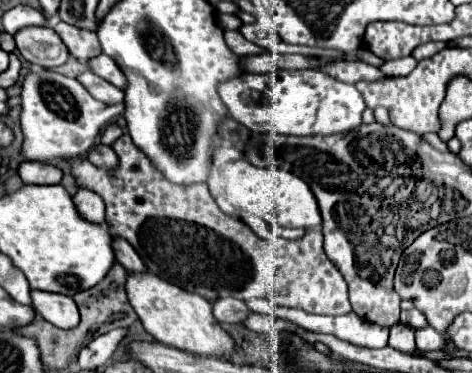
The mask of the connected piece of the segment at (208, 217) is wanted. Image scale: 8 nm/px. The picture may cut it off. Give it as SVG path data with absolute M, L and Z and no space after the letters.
M127 132L121 134L117 142L111 146L117 156L119 164L113 170L101 170L93 166L87 158L69 158L71 174L75 178L77 188L93 190L97 192L107 206L107 218L105 224L109 230L125 240L131 242L131 246L137 250L137 254L143 258L149 272L161 276L167 282L173 282L181 286L183 290L195 292L203 296L209 302L215 302L219 298L271 298L279 306L289 308L301 308L305 312L313 314L349 314L351 302L347 292L347 282L343 274L329 262L325 250L323 250L323 232L321 230L307 230L297 240L283 240L279 236L273 238L259 238L247 224L243 224L239 218L233 218L215 204L213 196L209 194L207 184L193 184L193 186L177 186L169 184L167 178L133 146L133 140Z

